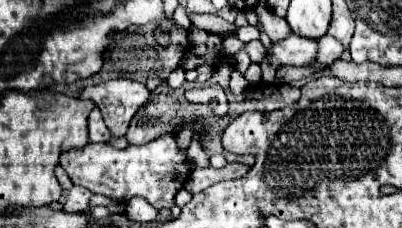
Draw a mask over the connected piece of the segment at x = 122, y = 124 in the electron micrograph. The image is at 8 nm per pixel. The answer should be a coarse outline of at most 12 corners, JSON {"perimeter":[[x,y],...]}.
{"perimeter":[[139,81],[85,87],[79,97],[101,109],[111,137],[123,137],[149,99]]}

